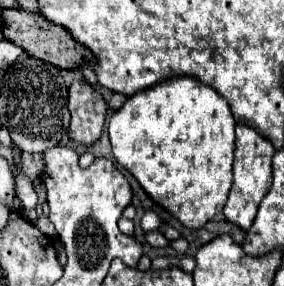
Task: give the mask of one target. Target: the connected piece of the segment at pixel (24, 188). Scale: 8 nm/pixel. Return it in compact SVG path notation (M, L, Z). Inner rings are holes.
M19 176L19 182L17 182L17 196L21 200L21 204L25 208L35 208L37 206L37 194L33 190L33 182L25 176Z

